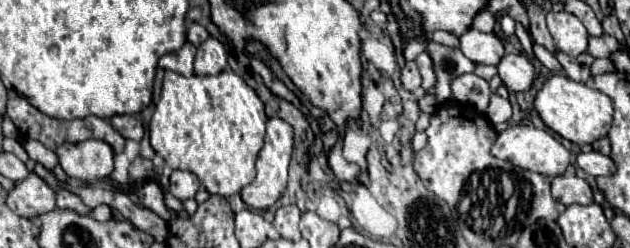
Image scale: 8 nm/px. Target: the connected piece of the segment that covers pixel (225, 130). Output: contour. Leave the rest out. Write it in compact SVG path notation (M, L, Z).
M228 69L214 77L184 77L174 71L166 71L162 97L160 103L156 103L150 121L150 145L172 169L186 169L194 173L208 193L230 197L240 193L240 189L252 183L256 177L254 161L260 147L264 145L264 123L266 113L260 97L234 71Z

